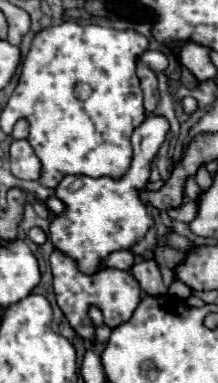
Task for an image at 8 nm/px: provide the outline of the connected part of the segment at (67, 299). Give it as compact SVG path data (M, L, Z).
M54 250L50 256L50 268L52 268L52 276L54 276L54 294L56 294L56 302L58 302L60 310L68 318L72 330L88 342L94 342L94 324L88 318L90 306L100 308L106 314L108 324L112 324L112 322L122 324L122 322L130 320L136 306L140 304L140 284L134 280L134 276L130 272L122 272L116 268L102 268L100 272L88 276L76 268L72 258L64 256L58 250Z

